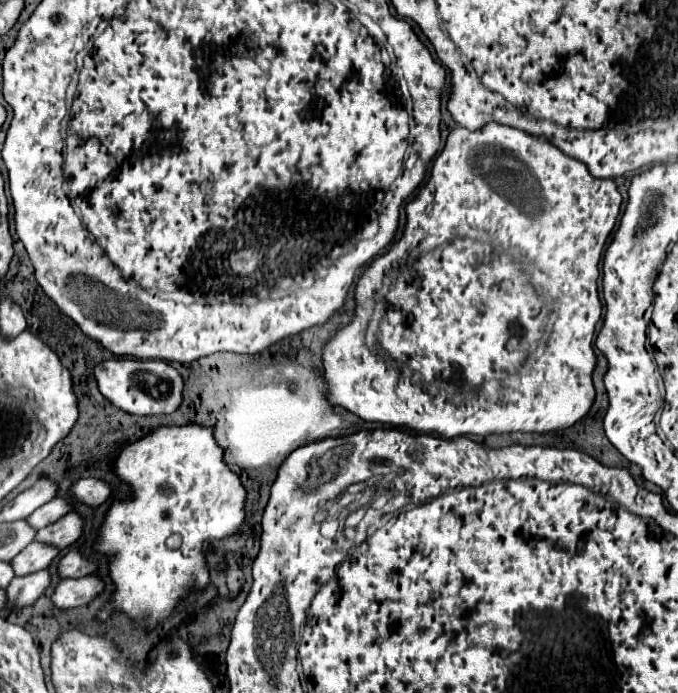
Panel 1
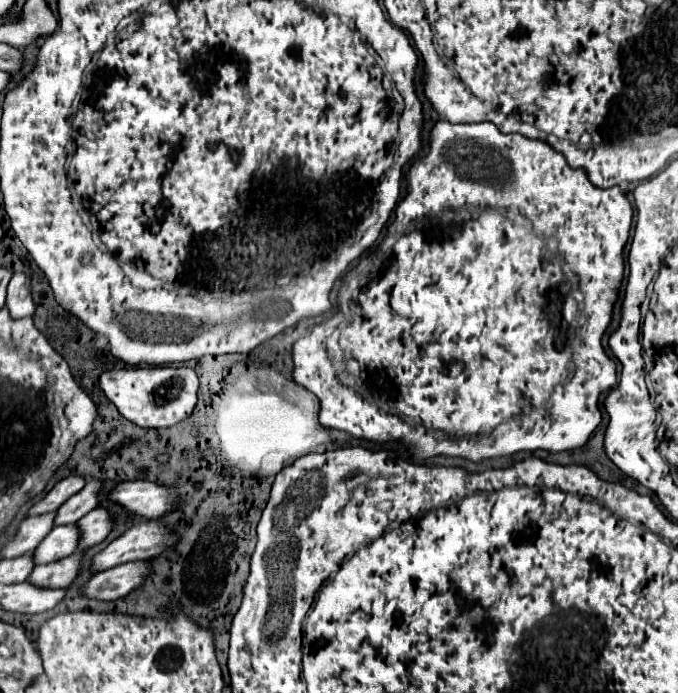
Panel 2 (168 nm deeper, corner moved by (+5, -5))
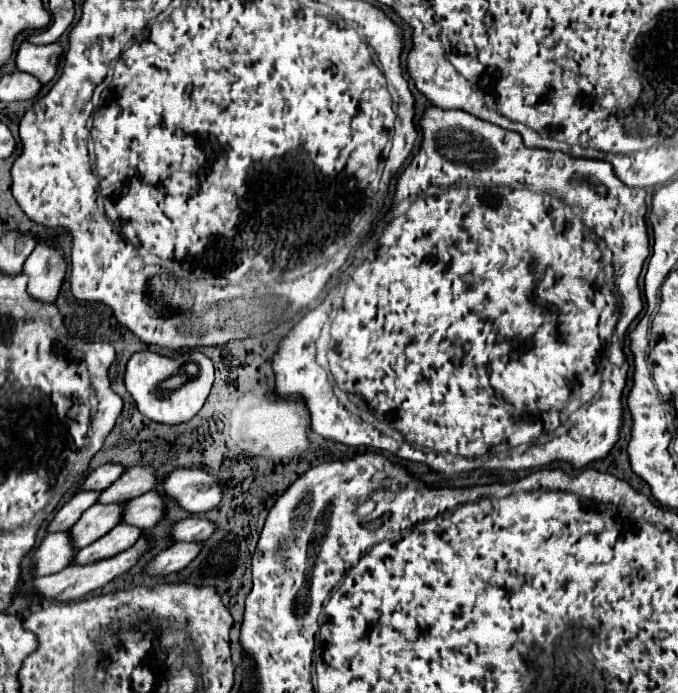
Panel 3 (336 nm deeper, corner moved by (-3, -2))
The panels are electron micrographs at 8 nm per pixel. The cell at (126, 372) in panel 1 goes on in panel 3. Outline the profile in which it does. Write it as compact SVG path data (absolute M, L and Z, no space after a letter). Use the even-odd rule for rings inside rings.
M144 350L128 360L124 372L124 386L132 394L138 412L152 422L168 426L180 426L190 422L204 406L212 382L214 382L214 366L210 358L198 350L180 354L176 358L166 358Z

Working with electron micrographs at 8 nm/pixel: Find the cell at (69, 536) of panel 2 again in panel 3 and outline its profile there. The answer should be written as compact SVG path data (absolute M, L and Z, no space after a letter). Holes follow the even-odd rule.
M94 504L90 506L70 528L70 538L74 544L74 550L80 550L92 542L96 542L100 536L110 532L116 524L120 524L122 516L122 504Z

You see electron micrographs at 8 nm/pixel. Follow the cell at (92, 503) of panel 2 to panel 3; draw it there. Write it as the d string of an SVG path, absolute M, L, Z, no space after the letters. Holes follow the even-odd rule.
M128 468L114 484L110 484L110 488L100 492L98 502L100 504L114 504L114 502L126 502L132 496L140 496L148 490L154 488L156 482L156 474L154 468Z

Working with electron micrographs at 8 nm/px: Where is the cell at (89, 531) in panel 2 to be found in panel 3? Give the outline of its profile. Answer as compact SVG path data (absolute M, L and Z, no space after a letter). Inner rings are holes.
M146 492L142 496L130 498L122 510L122 522L138 528L150 528L164 516L164 504L158 492Z

